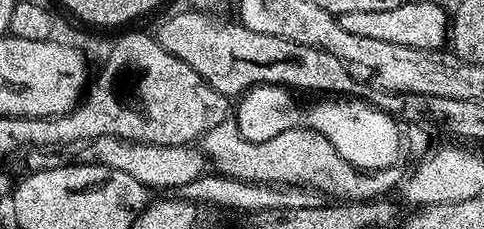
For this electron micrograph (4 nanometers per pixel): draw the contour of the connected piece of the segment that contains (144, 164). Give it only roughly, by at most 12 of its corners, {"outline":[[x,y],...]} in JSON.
{"outline":[[94,137],[27,152],[29,172],[102,167],[149,189],[205,174],[199,146]]}

